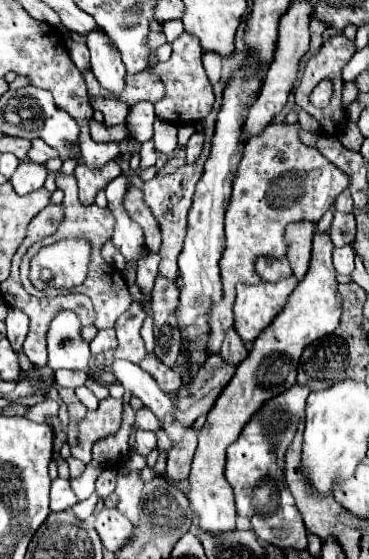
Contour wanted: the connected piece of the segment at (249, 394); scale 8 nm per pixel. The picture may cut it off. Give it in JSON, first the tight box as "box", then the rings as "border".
{"box":[189,233,341,535],"border":[[[315,233],[313,237],[313,255],[309,273],[291,293],[285,309],[273,319],[273,325],[253,341],[253,347],[245,361],[237,367],[233,379],[223,389],[213,409],[207,415],[207,421],[199,433],[199,447],[193,457],[191,475],[189,475],[189,503],[197,513],[199,527],[207,533],[221,535],[235,529],[235,499],[233,489],[225,479],[225,451],[231,443],[237,441],[243,427],[249,419],[263,407],[265,401],[281,395],[285,389],[291,389],[297,379],[297,361],[301,359],[303,349],[319,339],[329,335],[341,317],[341,297],[337,293],[335,267],[331,261],[333,243],[329,233]]]}

